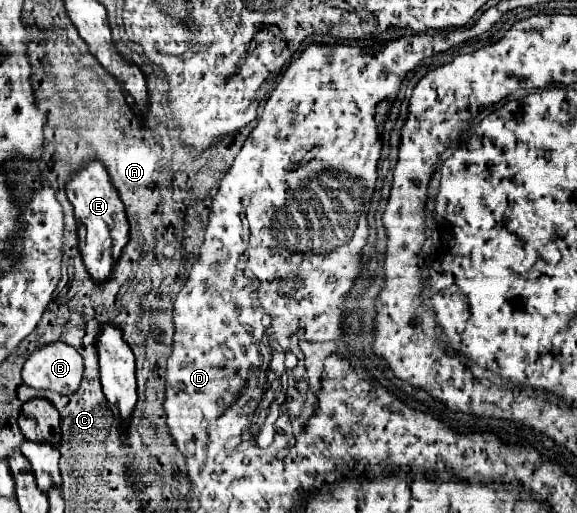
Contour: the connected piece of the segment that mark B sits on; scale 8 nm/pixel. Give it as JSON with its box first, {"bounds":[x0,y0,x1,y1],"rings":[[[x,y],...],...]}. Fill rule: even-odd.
{"bounds":[23,342,83,394],"rings":[[[65,342],[37,348],[23,364],[23,380],[37,390],[73,394],[83,378],[83,358]]]}

